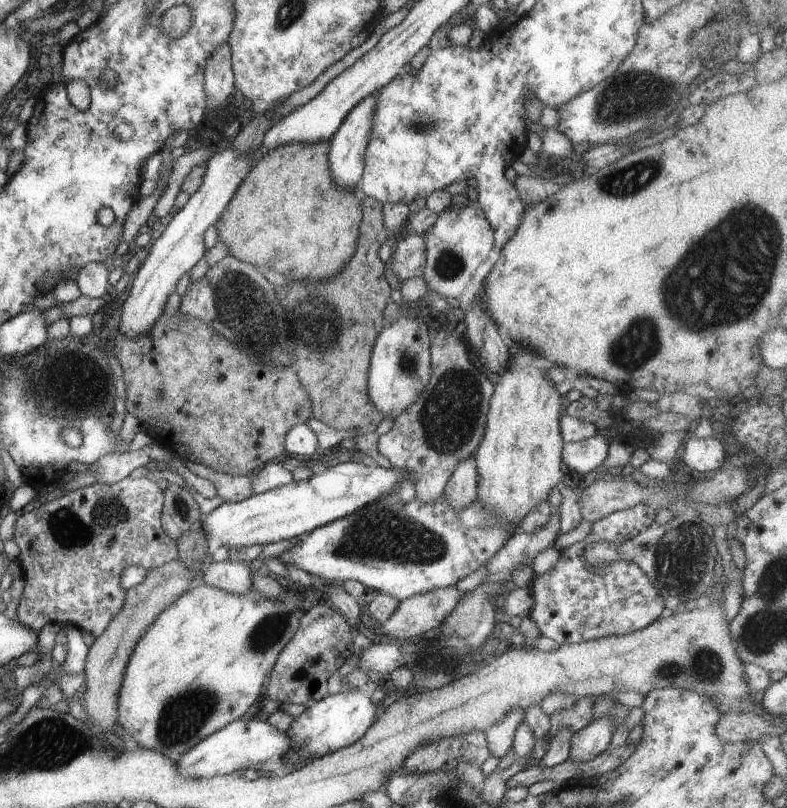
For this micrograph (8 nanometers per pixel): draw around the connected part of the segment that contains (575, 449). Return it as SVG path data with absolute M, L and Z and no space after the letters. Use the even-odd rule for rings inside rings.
M596 435L580 442L565 444L562 461L565 470L577 473L581 478L600 467L608 456L610 443Z

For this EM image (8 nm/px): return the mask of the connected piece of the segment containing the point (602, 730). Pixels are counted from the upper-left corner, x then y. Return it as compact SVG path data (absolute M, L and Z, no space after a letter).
M596 718L570 738L569 760L588 762L602 754L611 744L615 732L614 722L610 718Z

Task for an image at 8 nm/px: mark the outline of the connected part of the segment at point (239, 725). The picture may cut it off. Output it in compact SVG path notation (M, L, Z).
M242 718L214 732L202 742L198 742L198 746L182 754L182 758L176 761L176 766L178 766L180 776L214 778L214 776L231 774L241 769L253 768L258 763L283 760L284 756L290 752L290 748L294 748L290 734L286 735L267 720L258 721L256 718L244 720Z

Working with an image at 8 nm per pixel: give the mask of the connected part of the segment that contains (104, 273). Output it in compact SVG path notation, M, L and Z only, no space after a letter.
M90 262L78 272L73 284L78 286L84 296L102 298L112 291L108 277L108 268L102 262Z

